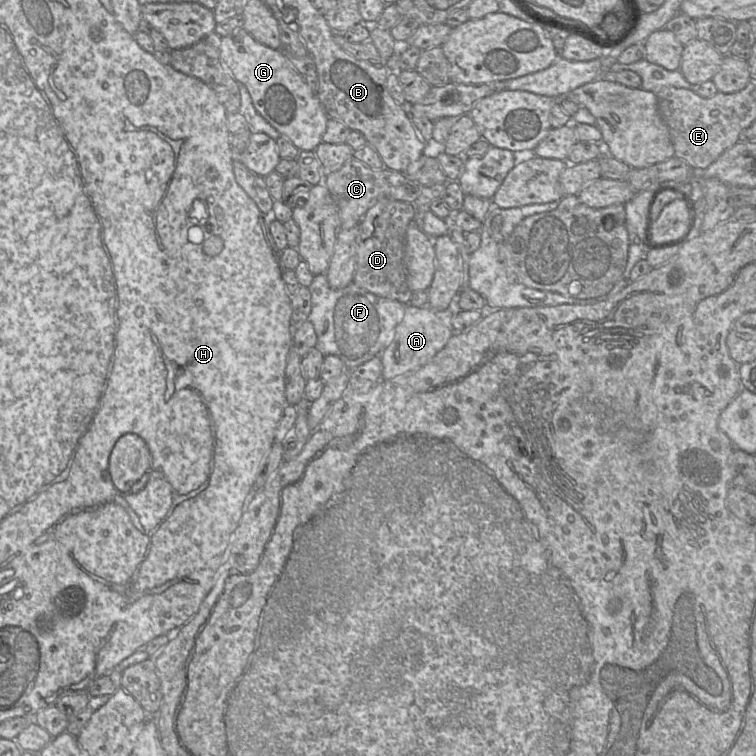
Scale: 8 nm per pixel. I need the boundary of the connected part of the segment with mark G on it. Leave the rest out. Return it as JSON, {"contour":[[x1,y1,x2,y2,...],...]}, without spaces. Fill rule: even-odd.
{"contour":[[243,28,220,40,220,58,232,77,248,90,256,111,280,135,287,137,300,151,314,151,322,142,327,116,316,93,279,49,257,42]]}

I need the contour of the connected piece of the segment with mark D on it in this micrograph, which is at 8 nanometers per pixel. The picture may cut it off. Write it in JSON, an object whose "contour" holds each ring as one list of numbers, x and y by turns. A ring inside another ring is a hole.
{"contour":[[380,199,365,213,357,237,357,268,353,279,357,286,380,297,405,305,410,303,413,291,406,280,404,252,407,228,414,222,415,211,413,203]]}

